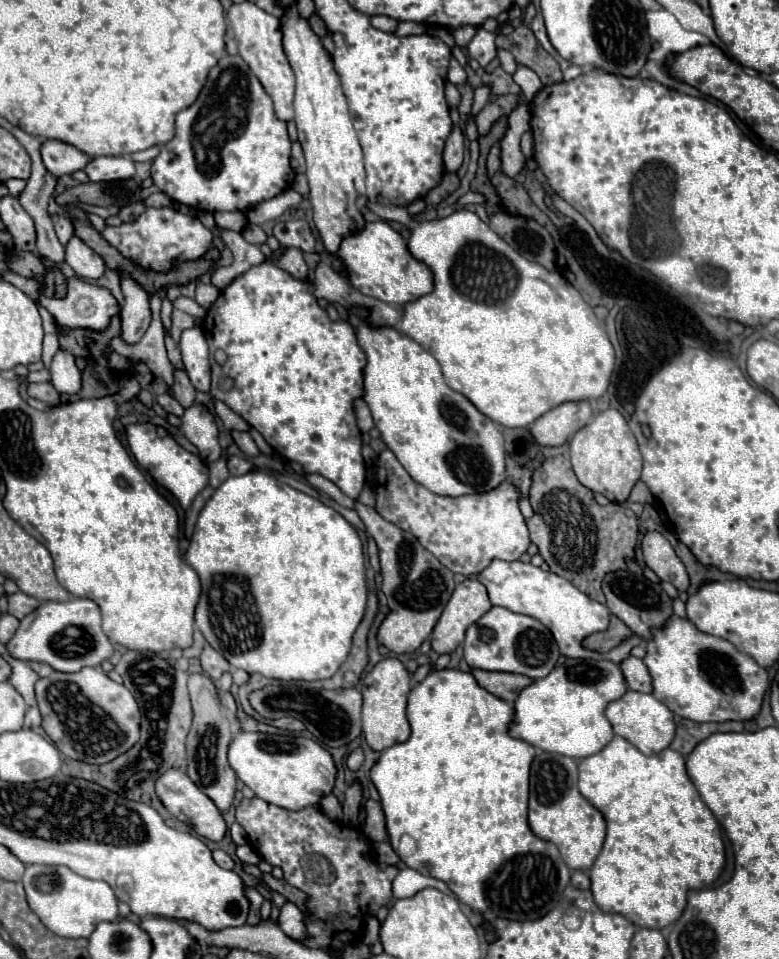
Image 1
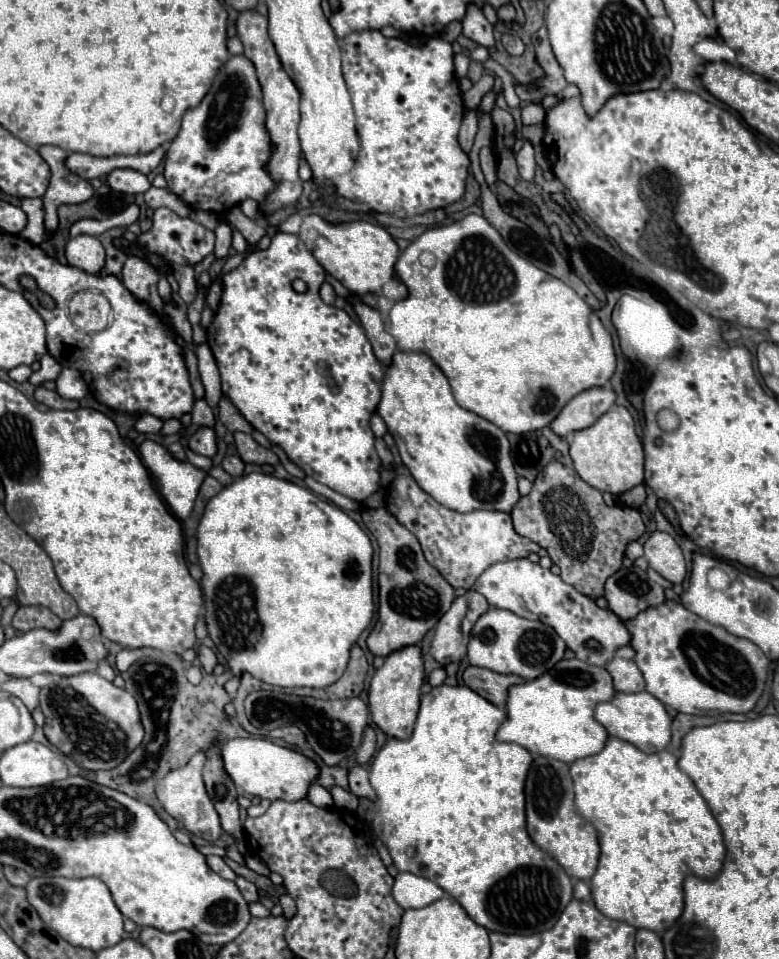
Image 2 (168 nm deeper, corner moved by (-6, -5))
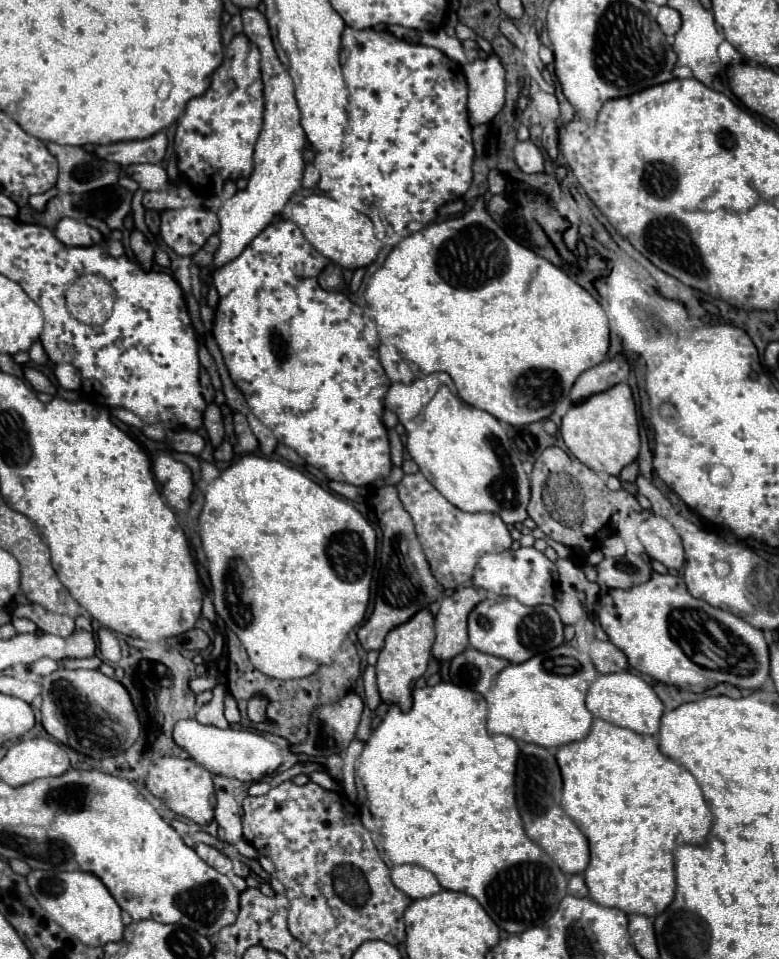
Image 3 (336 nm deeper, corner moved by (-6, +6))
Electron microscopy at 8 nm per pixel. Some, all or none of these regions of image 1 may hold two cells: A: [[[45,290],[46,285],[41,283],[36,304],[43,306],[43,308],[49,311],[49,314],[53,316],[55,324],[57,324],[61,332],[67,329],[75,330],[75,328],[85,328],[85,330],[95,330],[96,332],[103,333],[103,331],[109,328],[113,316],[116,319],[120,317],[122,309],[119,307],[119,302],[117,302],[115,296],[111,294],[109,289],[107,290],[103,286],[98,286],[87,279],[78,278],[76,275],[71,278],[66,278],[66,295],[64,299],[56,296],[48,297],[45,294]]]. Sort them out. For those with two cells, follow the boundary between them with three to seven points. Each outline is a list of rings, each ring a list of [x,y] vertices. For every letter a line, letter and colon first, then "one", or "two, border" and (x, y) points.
A: one

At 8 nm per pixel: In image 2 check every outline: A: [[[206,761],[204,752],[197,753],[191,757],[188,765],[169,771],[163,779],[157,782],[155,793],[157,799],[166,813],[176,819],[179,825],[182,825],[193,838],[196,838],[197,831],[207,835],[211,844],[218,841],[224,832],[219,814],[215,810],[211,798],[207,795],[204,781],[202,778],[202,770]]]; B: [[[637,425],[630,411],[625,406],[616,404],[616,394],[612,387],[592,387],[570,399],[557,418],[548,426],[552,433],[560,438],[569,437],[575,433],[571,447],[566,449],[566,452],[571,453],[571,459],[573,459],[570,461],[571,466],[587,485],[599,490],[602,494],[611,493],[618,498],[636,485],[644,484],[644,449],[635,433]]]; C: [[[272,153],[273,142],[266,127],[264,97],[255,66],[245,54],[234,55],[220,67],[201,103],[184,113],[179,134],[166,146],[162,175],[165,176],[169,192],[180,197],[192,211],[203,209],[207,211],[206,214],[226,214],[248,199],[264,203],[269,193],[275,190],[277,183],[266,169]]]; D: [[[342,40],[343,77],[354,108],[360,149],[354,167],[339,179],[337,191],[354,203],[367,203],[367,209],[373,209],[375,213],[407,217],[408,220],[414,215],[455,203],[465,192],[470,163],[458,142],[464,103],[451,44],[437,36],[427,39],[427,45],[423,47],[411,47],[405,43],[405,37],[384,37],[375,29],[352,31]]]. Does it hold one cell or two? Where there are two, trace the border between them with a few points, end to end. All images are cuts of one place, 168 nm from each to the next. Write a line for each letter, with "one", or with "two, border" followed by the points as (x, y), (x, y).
A: one
B: two, border (615, 404), (589, 426), (581, 428), (575, 433)
C: one
D: one

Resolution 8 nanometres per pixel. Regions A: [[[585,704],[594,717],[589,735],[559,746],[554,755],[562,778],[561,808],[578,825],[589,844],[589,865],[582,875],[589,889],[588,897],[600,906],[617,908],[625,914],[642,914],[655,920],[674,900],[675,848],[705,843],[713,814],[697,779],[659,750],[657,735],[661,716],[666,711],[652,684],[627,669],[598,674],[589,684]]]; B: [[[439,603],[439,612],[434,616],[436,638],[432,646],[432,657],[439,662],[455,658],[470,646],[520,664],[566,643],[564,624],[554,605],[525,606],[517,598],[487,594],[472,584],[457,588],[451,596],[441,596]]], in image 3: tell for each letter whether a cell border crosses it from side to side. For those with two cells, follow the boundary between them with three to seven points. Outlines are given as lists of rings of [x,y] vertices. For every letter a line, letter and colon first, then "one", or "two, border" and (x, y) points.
A: two, border (594, 718), (600, 717), (616, 725), (628, 727), (638, 733), (656, 736)
B: two, border (487, 594), (468, 614), (467, 643), (469, 645)

